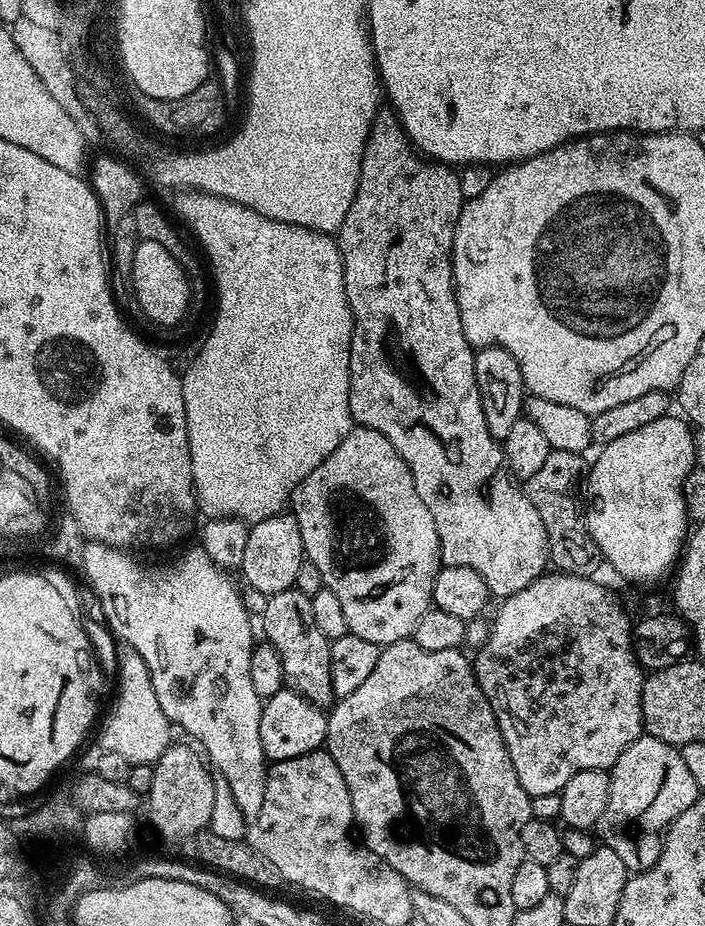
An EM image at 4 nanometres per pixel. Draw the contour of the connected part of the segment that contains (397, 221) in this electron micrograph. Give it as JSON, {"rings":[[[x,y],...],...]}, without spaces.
{"rings":[[[381,110],[376,113],[376,120],[372,124],[364,147],[358,190],[354,194],[354,202],[350,202],[350,210],[346,210],[346,218],[338,233],[338,243],[344,263],[346,298],[348,308],[352,311],[352,353],[350,354],[348,401],[353,421],[359,427],[378,430],[382,438],[390,438],[390,446],[394,446],[402,462],[406,462],[414,478],[418,498],[426,502],[431,516],[434,517],[434,526],[438,526],[441,565],[470,566],[470,570],[478,570],[478,574],[482,574],[482,582],[486,582],[489,593],[493,597],[503,598],[510,594],[518,594],[518,590],[526,590],[530,582],[545,575],[550,564],[550,557],[546,526],[542,526],[542,518],[538,510],[534,510],[534,502],[530,502],[527,491],[508,471],[508,466],[504,462],[504,449],[501,441],[494,439],[486,426],[486,414],[482,414],[482,398],[476,389],[476,375],[474,374],[476,352],[472,343],[466,338],[466,334],[462,334],[462,318],[458,314],[458,302],[452,281],[452,243],[456,233],[458,214],[464,209],[465,202],[459,186],[459,178],[460,172],[455,167],[439,162],[429,162],[417,149],[413,148],[395,112]]]}

